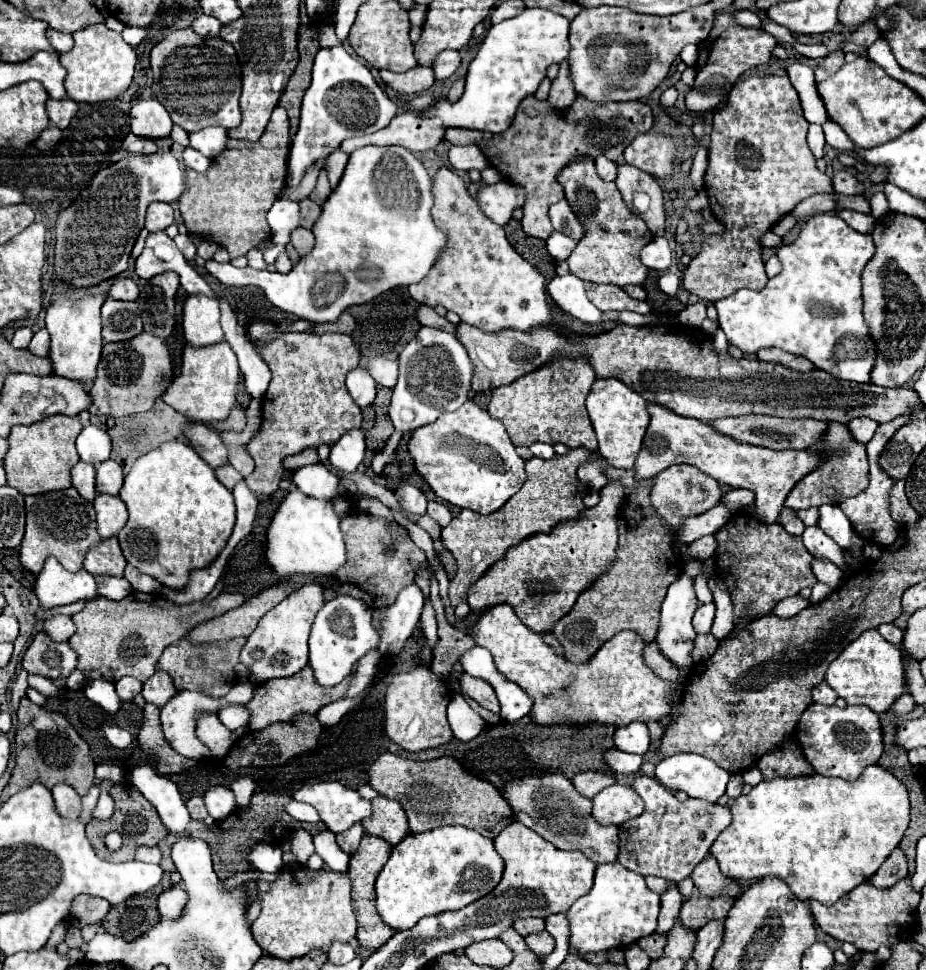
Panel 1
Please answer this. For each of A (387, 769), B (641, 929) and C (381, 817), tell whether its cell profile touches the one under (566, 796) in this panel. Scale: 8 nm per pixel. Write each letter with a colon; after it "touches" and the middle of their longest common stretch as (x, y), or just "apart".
A: touches (508, 805)
B: touches (607, 862)
C: apart

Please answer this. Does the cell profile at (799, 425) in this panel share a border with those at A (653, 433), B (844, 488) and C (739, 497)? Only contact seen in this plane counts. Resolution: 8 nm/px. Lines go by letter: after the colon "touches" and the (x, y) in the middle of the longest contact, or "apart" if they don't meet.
A: touches (754, 444)
B: touches (823, 433)
C: apart

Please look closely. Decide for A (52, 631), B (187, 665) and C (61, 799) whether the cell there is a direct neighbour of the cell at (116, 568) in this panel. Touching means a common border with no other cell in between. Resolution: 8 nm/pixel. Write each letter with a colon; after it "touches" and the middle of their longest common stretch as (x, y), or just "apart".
A: apart
B: apart
C: apart

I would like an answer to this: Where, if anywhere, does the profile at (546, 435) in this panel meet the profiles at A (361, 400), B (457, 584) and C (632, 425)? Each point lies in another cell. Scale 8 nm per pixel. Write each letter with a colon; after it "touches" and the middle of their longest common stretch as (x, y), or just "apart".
A: apart
B: touches (581, 447)
C: touches (589, 415)

